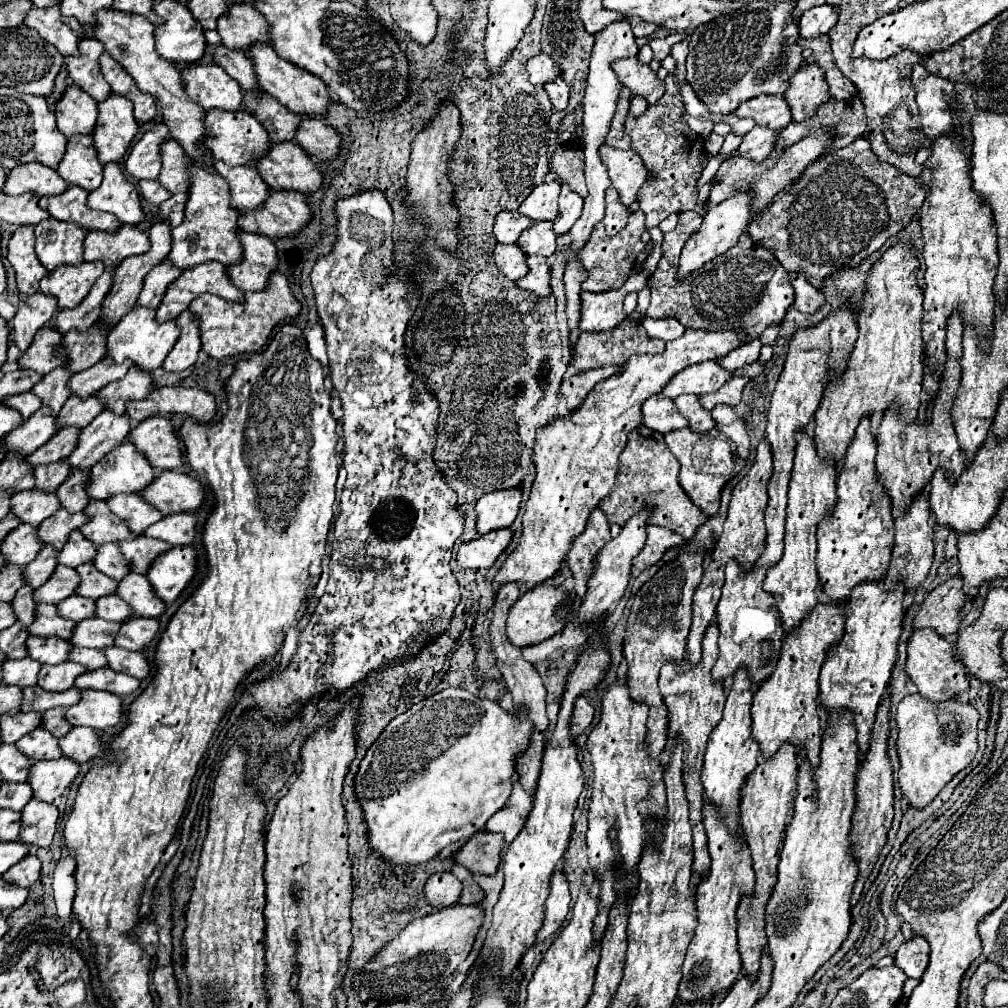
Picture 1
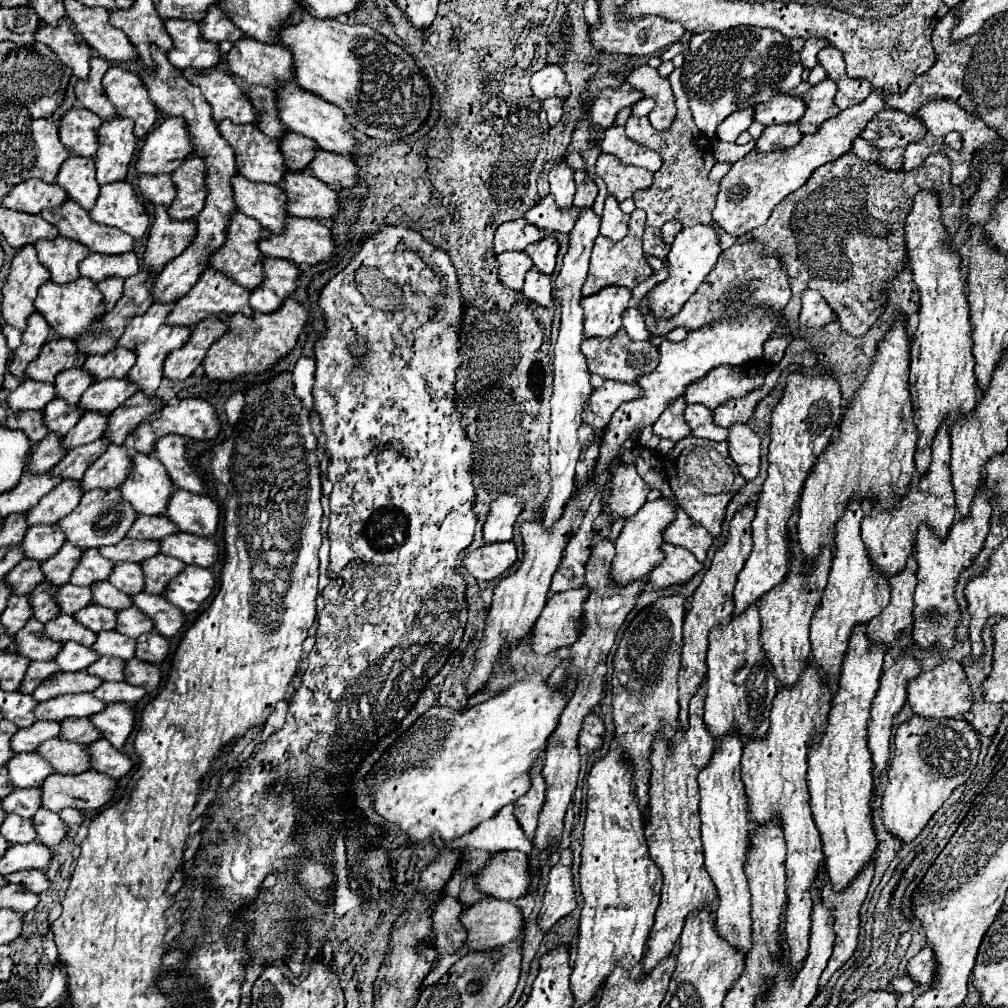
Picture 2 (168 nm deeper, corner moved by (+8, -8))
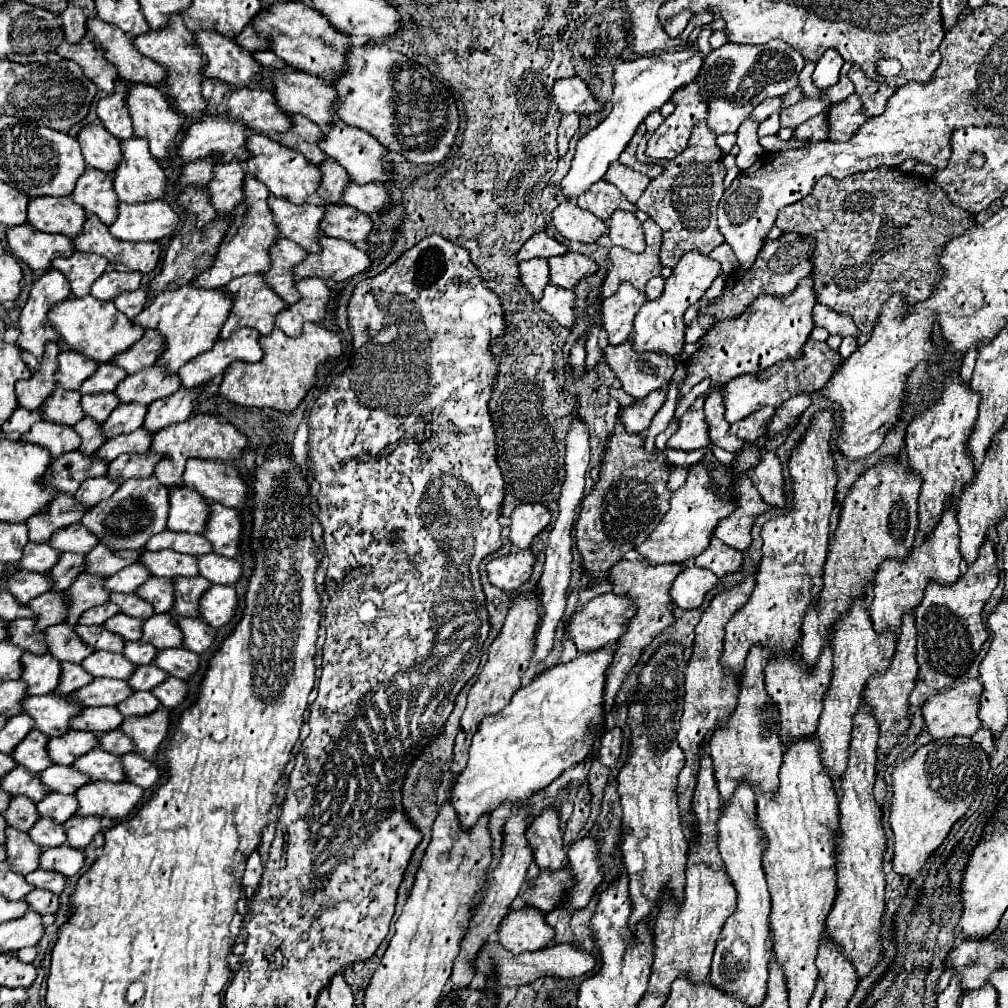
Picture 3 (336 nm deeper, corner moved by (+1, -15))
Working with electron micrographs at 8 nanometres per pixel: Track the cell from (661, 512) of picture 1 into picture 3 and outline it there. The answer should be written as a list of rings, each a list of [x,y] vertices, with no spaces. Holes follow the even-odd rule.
[[[712,537],[712,543],[706,547],[706,551],[700,553],[694,559],[694,565],[710,569],[718,577],[724,577],[726,573],[732,573],[732,571],[740,569],[740,565],[742,565],[742,553],[736,551],[736,549],[732,549],[732,547],[728,547],[720,539]]]

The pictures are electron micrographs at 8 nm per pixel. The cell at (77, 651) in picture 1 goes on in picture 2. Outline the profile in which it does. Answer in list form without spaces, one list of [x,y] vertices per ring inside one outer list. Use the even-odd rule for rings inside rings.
[[[103,656],[103,658],[99,658],[93,666],[89,666],[87,672],[99,676],[101,680],[121,682],[121,680],[125,680],[125,664],[127,664],[127,662],[125,662],[123,658]]]

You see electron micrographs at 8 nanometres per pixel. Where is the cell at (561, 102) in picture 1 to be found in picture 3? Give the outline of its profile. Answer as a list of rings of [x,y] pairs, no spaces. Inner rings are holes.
[[[564,113],[562,121],[558,125],[558,153],[560,157],[568,151],[568,143],[572,139],[572,135],[578,131],[578,115],[576,113]]]

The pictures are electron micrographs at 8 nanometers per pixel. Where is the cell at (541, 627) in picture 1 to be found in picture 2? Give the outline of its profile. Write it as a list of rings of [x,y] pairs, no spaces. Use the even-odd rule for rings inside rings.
[[[575,588],[553,594],[541,612],[537,624],[533,626],[533,652],[549,654],[557,648],[571,646],[579,640],[581,620],[583,620],[583,602],[591,594],[589,588]]]

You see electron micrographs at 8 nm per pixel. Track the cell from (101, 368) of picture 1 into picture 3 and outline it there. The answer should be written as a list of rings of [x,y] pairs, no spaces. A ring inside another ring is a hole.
[[[146,331],[138,343],[134,343],[128,351],[116,355],[112,365],[124,369],[128,375],[142,371],[144,367],[150,367],[158,355],[164,351],[164,341],[156,331]]]

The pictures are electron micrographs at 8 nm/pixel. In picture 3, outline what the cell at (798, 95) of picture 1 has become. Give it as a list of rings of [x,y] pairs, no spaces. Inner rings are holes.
[[[850,95],[844,101],[828,107],[828,139],[848,141],[864,121],[866,117],[860,113],[858,95]]]

